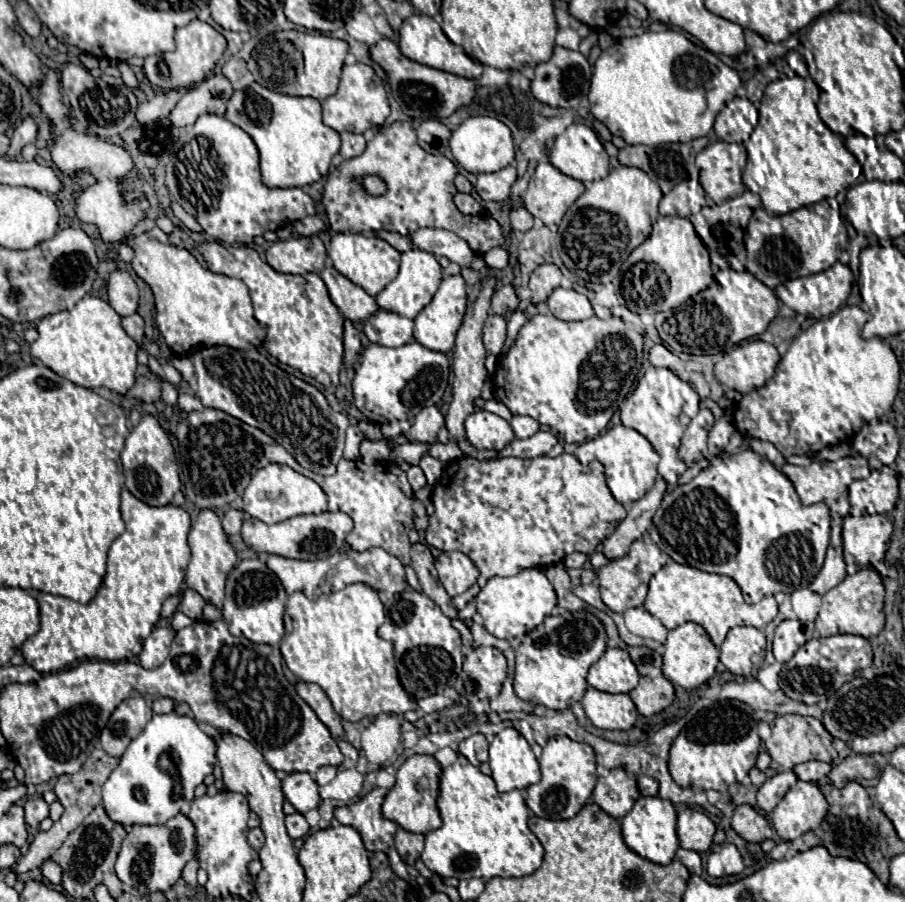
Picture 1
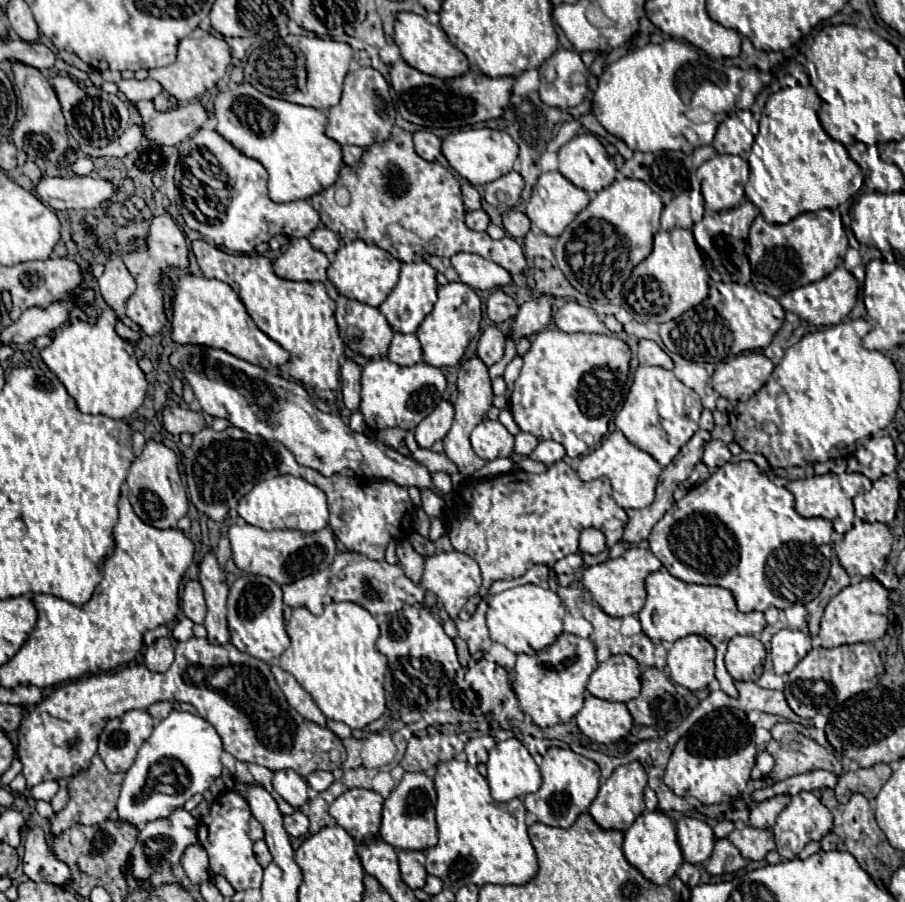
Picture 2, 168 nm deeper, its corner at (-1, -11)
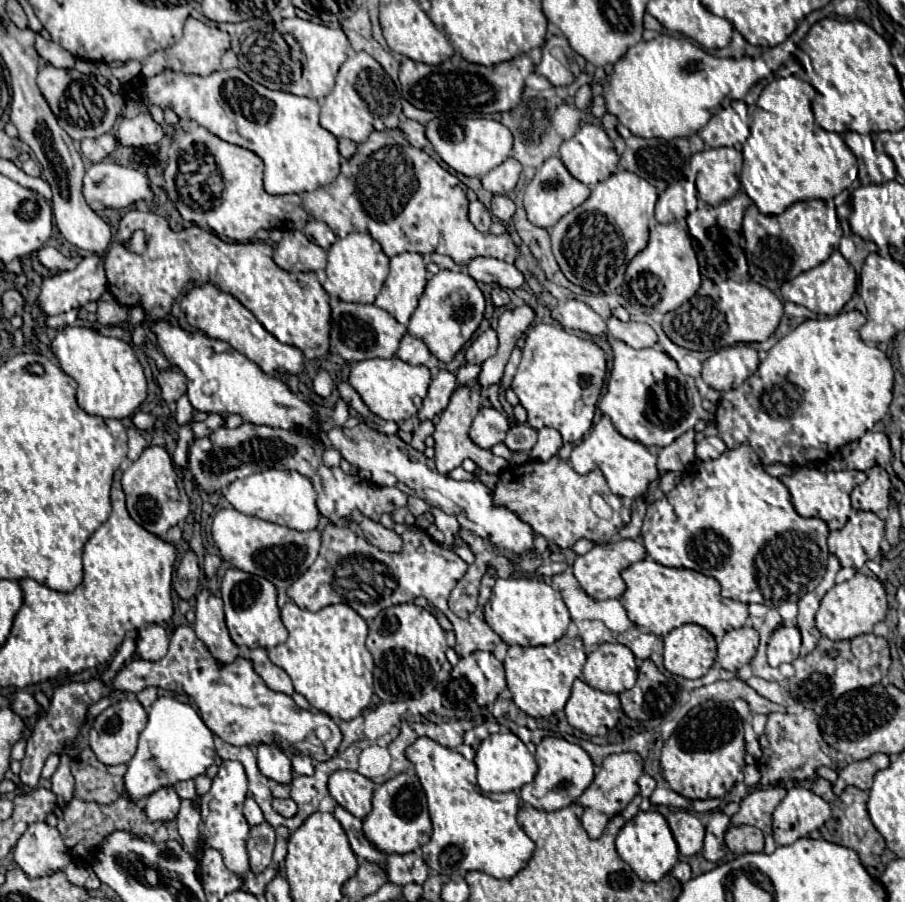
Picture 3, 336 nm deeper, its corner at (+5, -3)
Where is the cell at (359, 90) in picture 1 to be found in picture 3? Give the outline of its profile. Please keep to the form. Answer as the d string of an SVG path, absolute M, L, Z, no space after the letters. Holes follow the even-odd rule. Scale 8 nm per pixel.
M357 52L347 58L337 72L335 88L321 104L321 126L337 138L347 138L353 142L363 142L375 130L389 130L399 126L401 116L401 96L383 70L383 66L367 52Z

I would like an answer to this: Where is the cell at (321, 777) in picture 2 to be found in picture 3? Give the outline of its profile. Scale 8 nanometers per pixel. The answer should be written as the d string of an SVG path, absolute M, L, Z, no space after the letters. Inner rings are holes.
M291 756L291 766L293 766L295 774L311 776L315 772L313 770L313 760L309 756Z

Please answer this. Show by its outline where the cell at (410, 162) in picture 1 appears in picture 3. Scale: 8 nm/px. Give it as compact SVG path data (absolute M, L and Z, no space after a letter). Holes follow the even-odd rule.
M395 128L385 132L373 132L367 142L357 146L355 156L351 156L349 160L345 158L341 160L341 172L331 184L317 188L313 192L303 192L301 200L307 214L313 216L315 220L323 220L339 238L351 234L353 230L365 232L381 244L383 252L389 258L407 250L417 254L433 254L433 252L447 254L459 266L467 266L475 256L491 256L513 264L515 258L519 256L519 250L509 234L501 234L501 236L483 234L469 222L465 190L467 186L457 176L441 168L437 160L431 158L427 152L413 148L405 140L405 134L399 128Z

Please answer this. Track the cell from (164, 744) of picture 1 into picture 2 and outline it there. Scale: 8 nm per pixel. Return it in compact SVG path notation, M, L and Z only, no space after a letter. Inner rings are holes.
M173 710L155 726L153 734L139 748L135 762L125 772L117 800L119 820L141 828L147 822L171 816L171 812L183 808L193 794L205 792L221 774L221 752L221 738L209 722L189 712Z

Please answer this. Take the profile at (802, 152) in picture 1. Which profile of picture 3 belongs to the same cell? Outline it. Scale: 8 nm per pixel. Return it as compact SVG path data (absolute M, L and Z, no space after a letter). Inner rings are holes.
M796 76L775 78L759 100L750 136L743 144L743 168L739 175L742 190L761 214L781 214L801 200L835 198L839 190L851 186L847 170L855 166L855 156L841 135L823 130L813 120L811 102L816 90Z

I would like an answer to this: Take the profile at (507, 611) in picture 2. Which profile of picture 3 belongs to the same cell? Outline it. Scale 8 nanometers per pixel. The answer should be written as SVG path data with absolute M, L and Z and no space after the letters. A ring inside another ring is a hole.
M497 578L491 600L485 606L485 622L507 644L541 646L541 644L553 644L555 640L563 638L571 618L569 618L569 610L565 606L561 594L557 590L553 590L549 584L545 584L543 580L535 580L535 578L503 580L503 578Z

